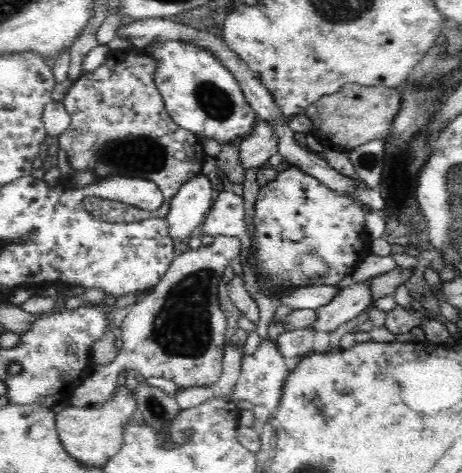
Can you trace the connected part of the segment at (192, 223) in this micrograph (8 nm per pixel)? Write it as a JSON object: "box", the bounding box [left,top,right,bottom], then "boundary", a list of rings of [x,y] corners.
{"box":[165,175,216,239],"boundary":[[[197,175],[184,183],[177,195],[172,197],[165,219],[168,222],[168,236],[172,239],[184,239],[202,226],[202,221],[212,207],[212,193],[216,177]]]}

